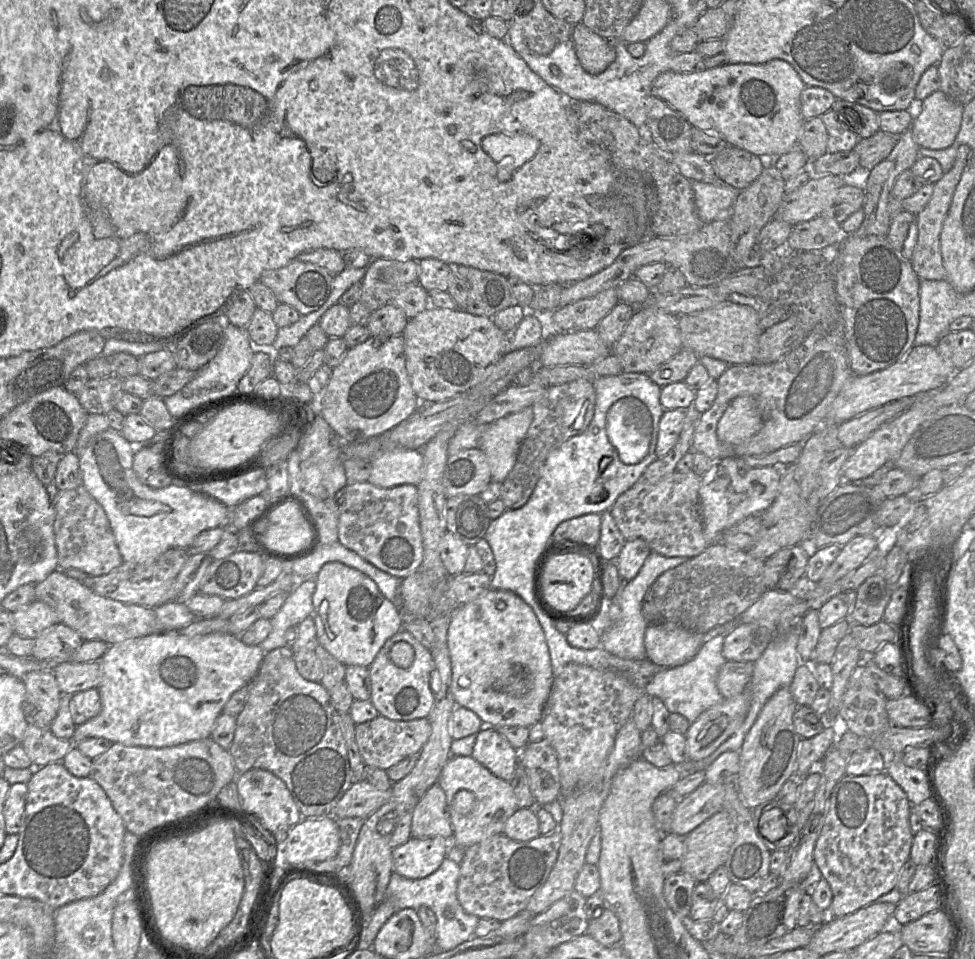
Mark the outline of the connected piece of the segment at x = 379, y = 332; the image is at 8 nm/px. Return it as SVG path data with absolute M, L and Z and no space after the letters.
M390 302L372 312L366 326L371 337L388 338L401 335L407 322L404 311Z

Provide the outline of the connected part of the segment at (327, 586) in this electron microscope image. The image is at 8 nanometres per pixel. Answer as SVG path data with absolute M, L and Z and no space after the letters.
M340 562L324 564L315 583L311 617L318 644L345 666L370 667L385 642L403 629L400 608L382 595L372 579Z

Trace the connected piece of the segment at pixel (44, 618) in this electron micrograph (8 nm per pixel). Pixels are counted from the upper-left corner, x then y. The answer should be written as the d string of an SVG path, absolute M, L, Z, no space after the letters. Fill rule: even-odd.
M34 601L12 613L14 635L36 639L43 631L59 623L56 612L41 601Z

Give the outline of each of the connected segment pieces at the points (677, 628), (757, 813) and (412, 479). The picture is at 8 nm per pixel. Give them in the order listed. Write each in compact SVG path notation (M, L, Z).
M675 623L650 624L644 636L647 659L664 668L683 665L704 644L704 634Z
M765 802L756 808L752 809L753 824L758 837L763 837L770 842L777 842L787 833L787 818L783 811L778 807L772 807L767 810L767 805L770 802Z
M390 449L370 460L368 483L382 489L400 485L417 486L422 478L423 454L421 450Z

